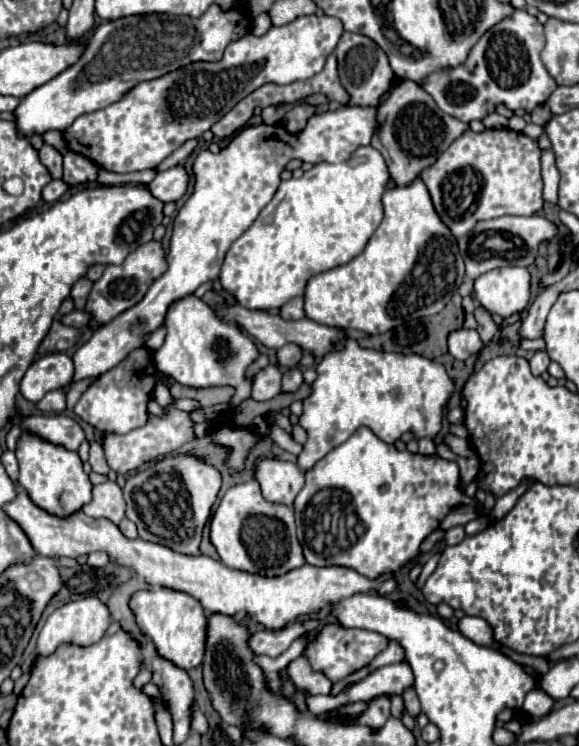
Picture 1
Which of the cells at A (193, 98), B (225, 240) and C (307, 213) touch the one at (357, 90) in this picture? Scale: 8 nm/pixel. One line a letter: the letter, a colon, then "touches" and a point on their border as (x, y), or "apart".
A: touches (338, 42)
B: touches (361, 106)
C: apart

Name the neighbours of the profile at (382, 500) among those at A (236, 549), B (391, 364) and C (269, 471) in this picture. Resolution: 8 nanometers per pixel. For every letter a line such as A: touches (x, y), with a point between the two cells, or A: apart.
A: touches (302, 551)
B: touches (348, 438)
C: touches (303, 484)

